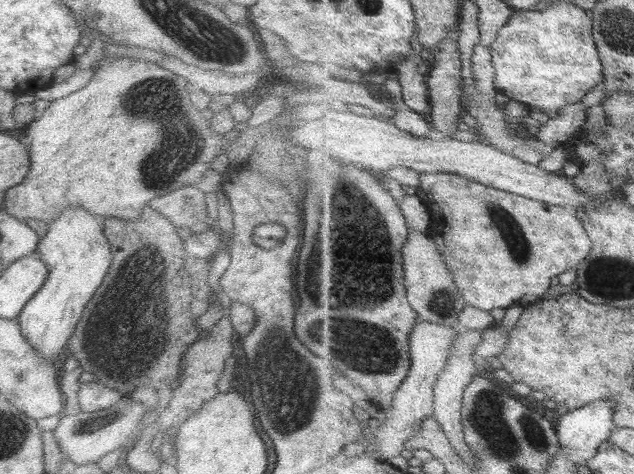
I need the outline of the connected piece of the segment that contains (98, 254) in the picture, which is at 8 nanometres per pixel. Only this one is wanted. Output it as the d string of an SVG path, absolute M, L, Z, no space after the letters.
M66 208L58 220L49 224L48 232L40 238L36 253L48 272L43 285L22 307L16 321L22 336L30 343L38 357L54 363L64 350L68 338L76 330L87 302L102 284L111 267L113 254L103 233L102 218L83 208Z

